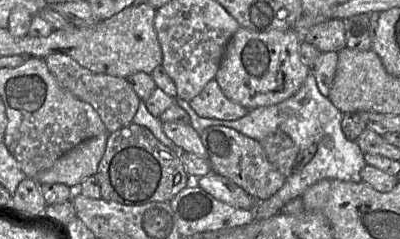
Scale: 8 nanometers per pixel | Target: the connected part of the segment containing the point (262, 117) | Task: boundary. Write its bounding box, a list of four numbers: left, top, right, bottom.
[180,71,365,220]

